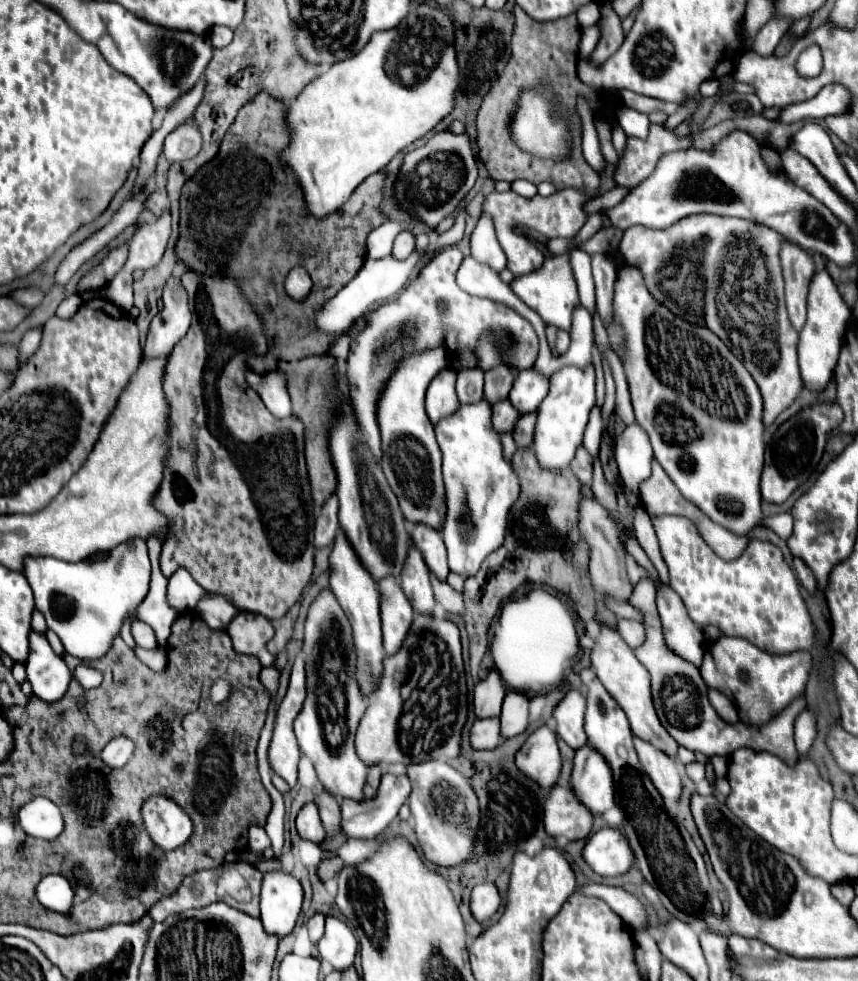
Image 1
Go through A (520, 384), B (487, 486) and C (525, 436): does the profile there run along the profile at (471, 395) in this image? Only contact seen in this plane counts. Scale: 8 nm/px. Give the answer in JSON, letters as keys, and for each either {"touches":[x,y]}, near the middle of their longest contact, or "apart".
{"A":"apart","B":{"touches":[473,403]},"C":"apart"}

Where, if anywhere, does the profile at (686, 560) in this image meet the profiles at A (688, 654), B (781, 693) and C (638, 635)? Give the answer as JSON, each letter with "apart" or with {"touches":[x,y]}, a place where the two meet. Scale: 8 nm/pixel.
{"A":{"touches":[685,607]},"B":{"touches":[748,640]},"C":"apart"}

